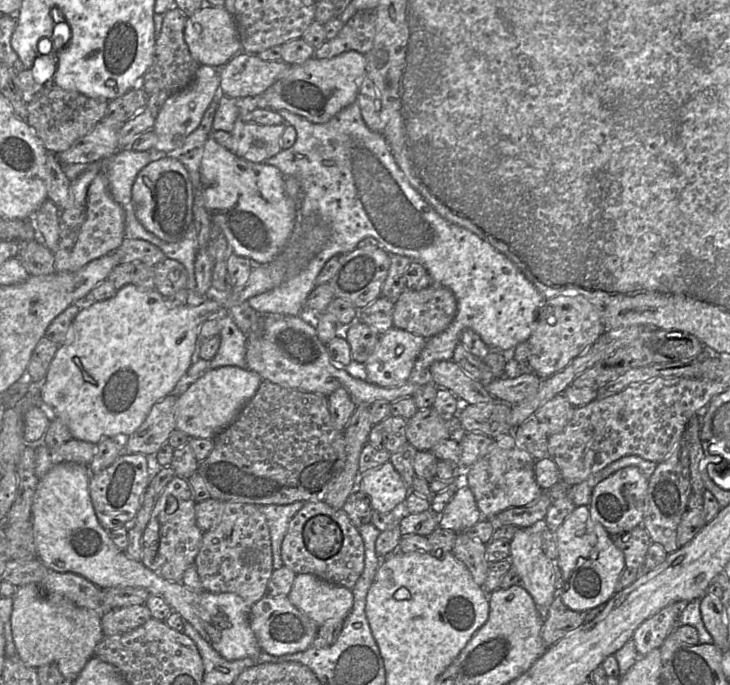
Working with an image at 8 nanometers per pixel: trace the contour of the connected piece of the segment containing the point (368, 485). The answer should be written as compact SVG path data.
M390 461L360 474L358 490L369 498L373 511L399 512L410 489Z

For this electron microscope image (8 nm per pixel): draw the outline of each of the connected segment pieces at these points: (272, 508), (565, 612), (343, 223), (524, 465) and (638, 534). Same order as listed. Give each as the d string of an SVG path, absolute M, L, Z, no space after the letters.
M296 501L284 505L258 505L260 512L263 513L266 518L270 531L273 569L279 569L284 566L281 558L282 541L287 532L290 520L304 504L305 502L303 501Z
M556 594L543 621L541 637L547 647L554 645L585 623L588 611L573 611Z
M357 99L323 124L312 123L285 109L277 112L296 129L297 137L292 147L282 149L278 154L267 159L265 164L278 168L284 176L295 177L302 186L304 199L297 211L297 223L292 241L298 241L299 236L301 237L301 225L304 232L307 225L315 220L320 221L327 228L329 241L305 266L282 284L249 298L247 303L251 308L260 315L299 316L309 294L316 287L316 278L324 265L333 256L345 255L355 250L362 239L373 237L377 240L378 247L389 255L406 256L420 262L427 269L433 283L449 288L457 301L457 313L449 327L426 339L426 344L412 370L413 382L418 382L419 385L430 382L430 366L436 361L452 360L464 329L469 328L476 332L488 348L500 349L504 352L512 352L519 343L528 340L535 328L538 310L545 298L504 254L469 230L448 222L426 203L397 166L384 136L371 131L366 126Z
M513 433L502 434L493 439L489 451L462 473L462 483L472 491L483 518L509 508L526 506L541 495L543 490L534 475L535 461L527 451L517 445Z
M643 525L630 531L611 535L614 544L623 552L626 568L644 570L644 562L649 547L653 543Z

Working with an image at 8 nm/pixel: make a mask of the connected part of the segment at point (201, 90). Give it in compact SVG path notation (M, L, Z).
M200 65L195 79L188 87L169 95L156 117L152 128L158 138L153 149L168 154L180 147L185 139L198 128L205 111L220 87L220 77L216 69L208 65Z

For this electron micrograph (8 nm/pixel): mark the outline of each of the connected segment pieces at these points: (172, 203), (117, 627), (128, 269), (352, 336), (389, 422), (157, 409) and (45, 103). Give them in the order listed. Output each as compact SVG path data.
M169 156L150 162L136 176L132 202L136 218L147 231L167 243L181 241L193 221L194 190L187 169Z
M145 604L112 609L101 616L103 636L113 636L131 631L151 618Z
M141 261L119 264L111 271L107 280L117 291L128 284L147 290L155 289L154 266Z
M356 320L338 337L343 337L349 343L353 361L365 364L380 339L381 334L367 324Z
M389 415L381 422L372 426L368 436L368 443L377 449L396 452L407 442L407 420L400 416Z
M172 394L154 403L145 421L132 433L126 443L129 453L156 454L176 429L174 406L178 397Z
M53 86L50 92L28 104L26 122L48 152L59 154L88 134L105 116L109 100L92 98L82 93Z

